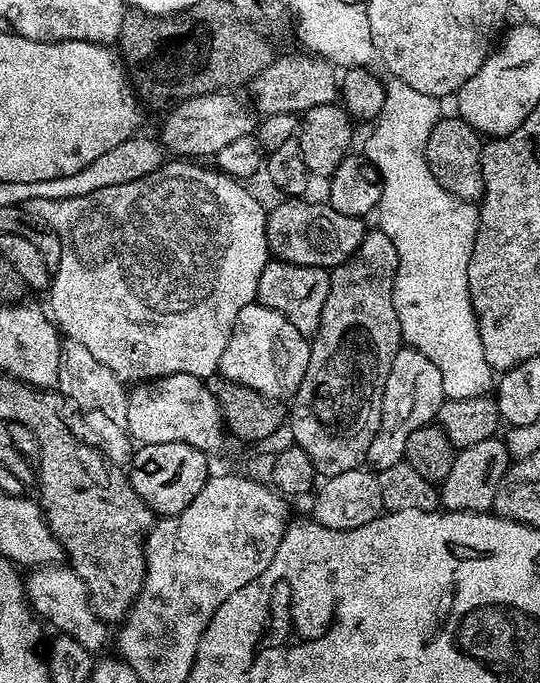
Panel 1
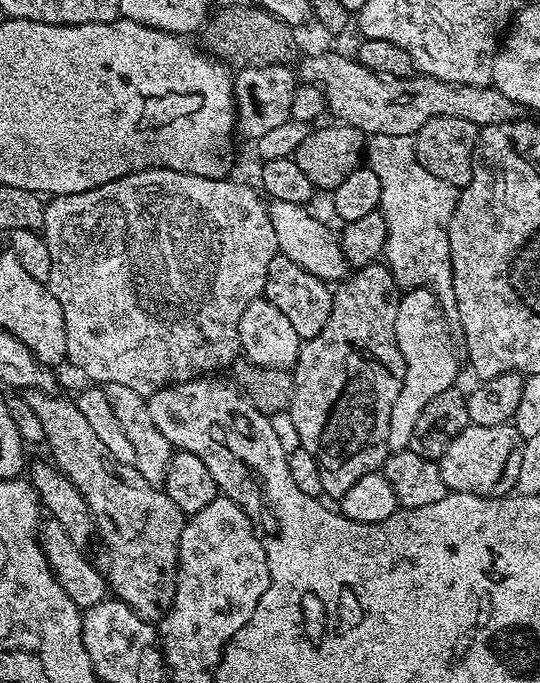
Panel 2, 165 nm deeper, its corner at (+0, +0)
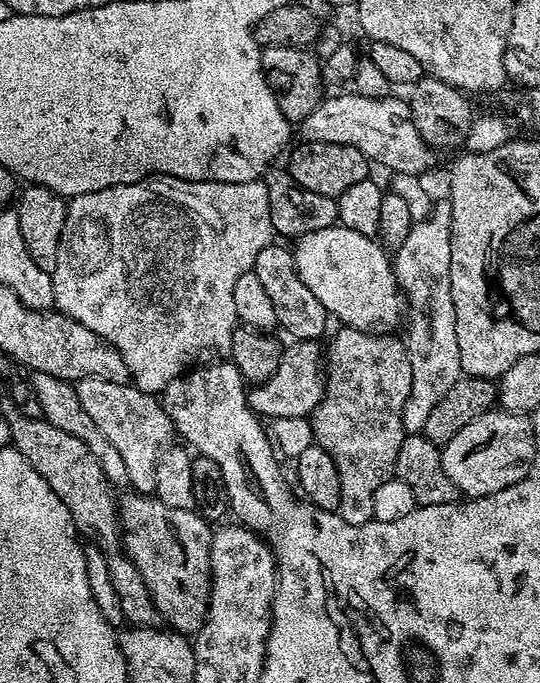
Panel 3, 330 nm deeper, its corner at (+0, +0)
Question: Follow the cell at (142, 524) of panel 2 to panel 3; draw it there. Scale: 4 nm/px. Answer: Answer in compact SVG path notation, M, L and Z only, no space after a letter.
M121 495L118 500L118 519L122 529L123 551L128 559L134 562L134 566L138 566L138 574L146 578L146 586L154 598L154 606L158 610L161 621L173 632L189 638L195 637L197 630L204 624L212 593L210 546L213 529L209 521L191 508L174 510L174 506L166 506L166 502L157 500L155 495L131 495L124 497Z

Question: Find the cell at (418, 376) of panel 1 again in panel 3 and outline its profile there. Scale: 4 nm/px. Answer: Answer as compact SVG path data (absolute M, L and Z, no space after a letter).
M440 198L433 203L431 212L423 220L417 220L412 229L402 242L400 248L394 252L394 269L399 289L404 294L406 301L406 347L410 358L410 394L406 398L406 406L402 410L404 431L408 434L423 433L426 421L434 406L438 406L438 398L454 386L461 378L460 359L458 358L458 330L454 318L454 298L450 294L450 229L452 229L452 211L447 199Z

